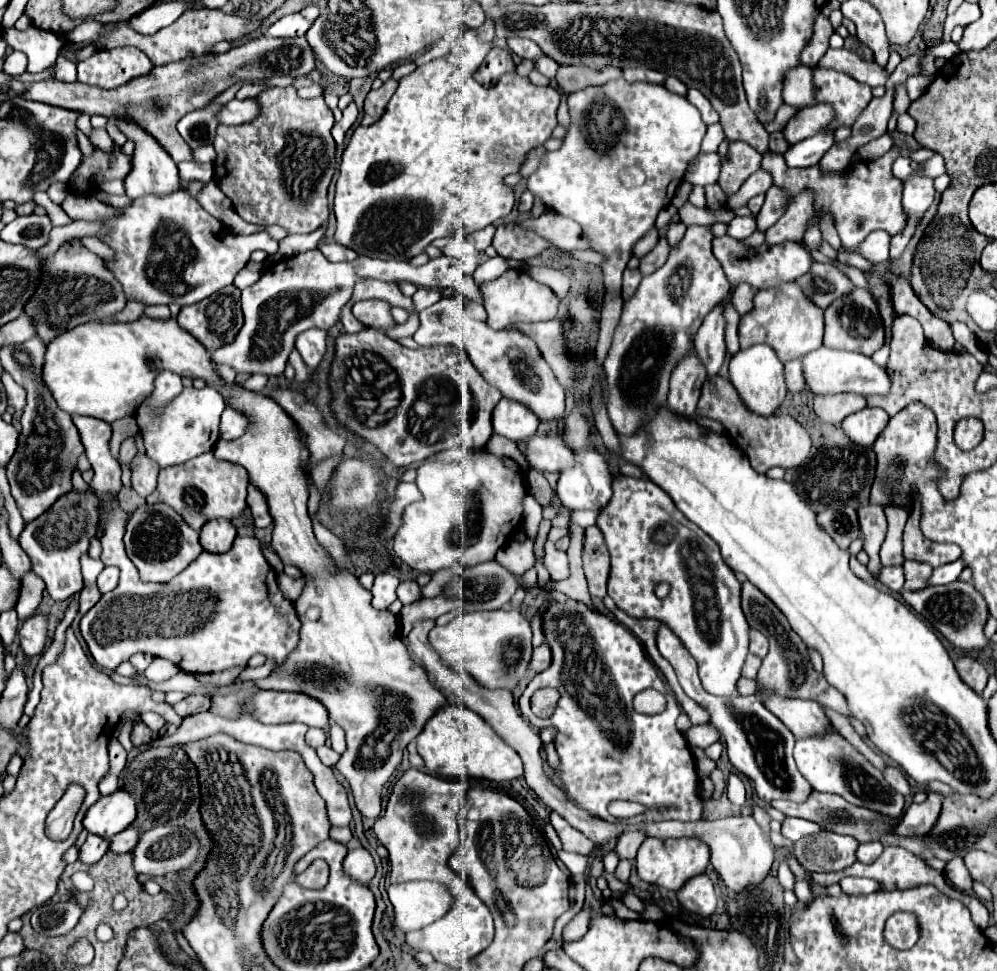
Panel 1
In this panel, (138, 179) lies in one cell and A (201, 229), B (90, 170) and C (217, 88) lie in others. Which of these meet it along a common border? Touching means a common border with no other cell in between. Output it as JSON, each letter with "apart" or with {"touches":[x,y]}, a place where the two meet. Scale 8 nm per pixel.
{"A":{"touches":[158,195]},"B":{"touches":[131,168]},"C":{"touches":[150,135]}}

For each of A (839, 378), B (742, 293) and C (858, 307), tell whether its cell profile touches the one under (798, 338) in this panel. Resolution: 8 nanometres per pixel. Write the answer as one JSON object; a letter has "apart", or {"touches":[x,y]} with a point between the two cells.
{"A":{"touches":[812,350]},"B":{"touches":[752,305]},"C":{"touches":[823,326]}}

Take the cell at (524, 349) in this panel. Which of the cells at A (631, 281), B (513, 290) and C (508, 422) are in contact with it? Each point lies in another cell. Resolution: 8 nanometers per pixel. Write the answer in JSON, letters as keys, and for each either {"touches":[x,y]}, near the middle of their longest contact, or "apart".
{"A":"apart","B":{"touches":[492,327]},"C":{"touches":[525,406]}}

